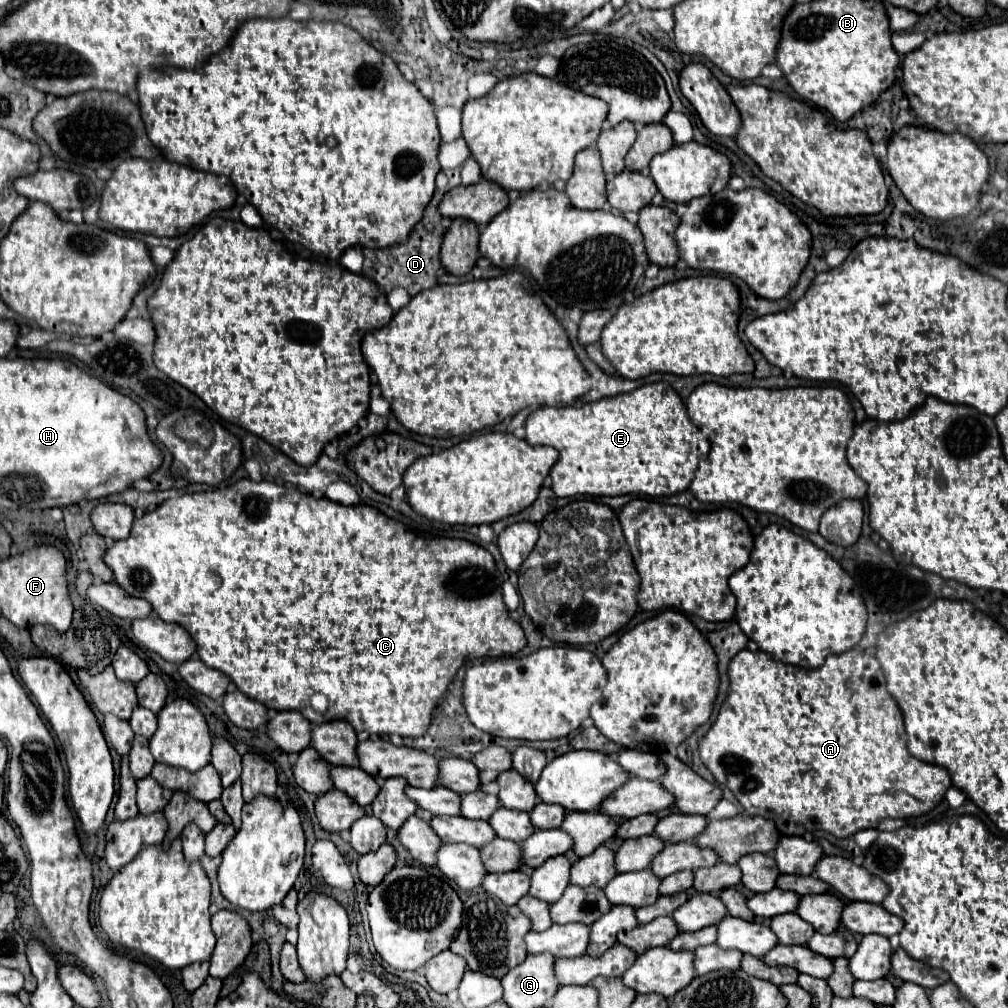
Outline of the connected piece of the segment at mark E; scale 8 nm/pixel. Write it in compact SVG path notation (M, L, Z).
M658 381L658 383L650 383L650 385L642 385L640 389L626 393L626 395L616 395L616 397L608 397L608 399L600 399L596 403L586 403L582 407L542 407L534 413L530 413L528 421L526 421L526 441L530 445L550 445L554 449L560 451L560 459L558 463L552 467L550 477L552 477L552 489L558 497L574 497L574 495L650 495L650 497L670 497L676 493L682 493L688 489L690 481L694 479L694 471L698 469L698 463L702 459L702 451L700 445L706 445L706 455L710 451L710 441L708 437L688 419L686 413L686 405L682 401L682 397L666 383L666 381Z

